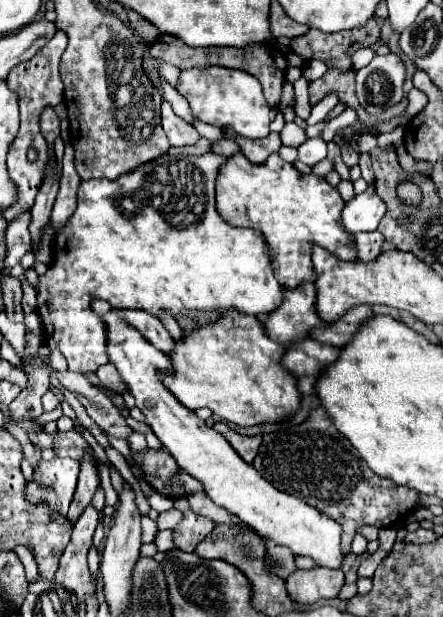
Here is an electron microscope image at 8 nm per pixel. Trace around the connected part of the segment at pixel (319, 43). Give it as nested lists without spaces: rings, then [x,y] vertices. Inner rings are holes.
[[[369,20],[361,30],[345,30],[341,34],[325,34],[319,30],[309,30],[309,34],[291,40],[291,50],[303,60],[323,60],[327,68],[351,70],[351,50],[367,48],[381,38],[381,30],[375,20]]]

